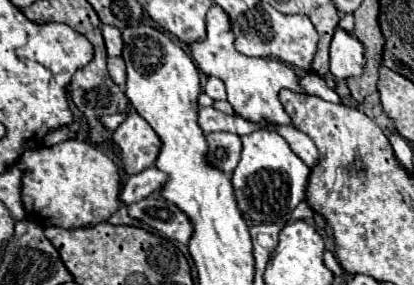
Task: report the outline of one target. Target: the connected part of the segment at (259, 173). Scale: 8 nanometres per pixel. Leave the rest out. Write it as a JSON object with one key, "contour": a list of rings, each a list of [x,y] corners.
{"contour":[[[258,129],[250,135],[242,135],[242,157],[232,173],[232,187],[238,207],[254,223],[274,223],[290,215],[294,207],[304,201],[310,169],[298,159],[288,143],[276,133]]]}

